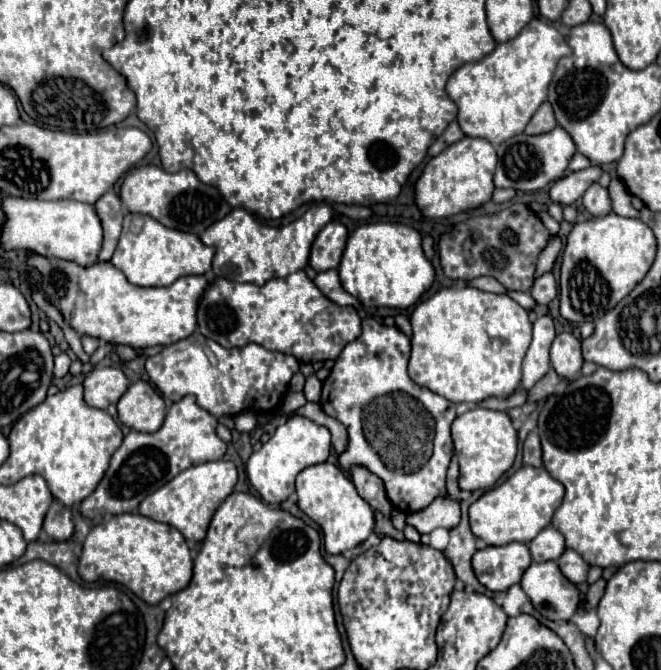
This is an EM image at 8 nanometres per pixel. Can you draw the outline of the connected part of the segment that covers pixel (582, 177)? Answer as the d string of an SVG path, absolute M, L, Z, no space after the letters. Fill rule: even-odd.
M598 166L584 168L580 172L572 172L560 180L556 180L550 188L550 198L552 202L558 204L574 204L592 182L598 182L602 170Z

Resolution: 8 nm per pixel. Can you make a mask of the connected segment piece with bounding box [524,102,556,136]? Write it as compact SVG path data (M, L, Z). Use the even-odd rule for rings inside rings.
M544 102L538 112L532 116L532 120L528 122L526 126L526 134L532 136L532 134L544 134L544 132L550 132L552 128L556 126L556 118L554 118L554 112L552 112L552 106L548 102Z

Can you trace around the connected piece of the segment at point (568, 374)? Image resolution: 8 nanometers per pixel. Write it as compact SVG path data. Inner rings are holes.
M568 332L558 334L550 348L550 362L562 378L574 380L580 374L584 364L584 358L580 352L580 340Z

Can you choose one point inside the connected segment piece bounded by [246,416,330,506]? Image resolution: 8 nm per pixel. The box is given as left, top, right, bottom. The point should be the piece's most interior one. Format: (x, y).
(299, 443)

